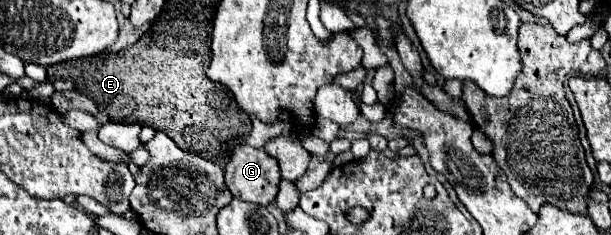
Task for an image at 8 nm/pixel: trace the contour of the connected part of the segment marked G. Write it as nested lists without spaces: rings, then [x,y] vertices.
[[[240,144],[226,164],[226,186],[234,198],[268,206],[274,202],[280,184],[278,162],[264,150]]]

